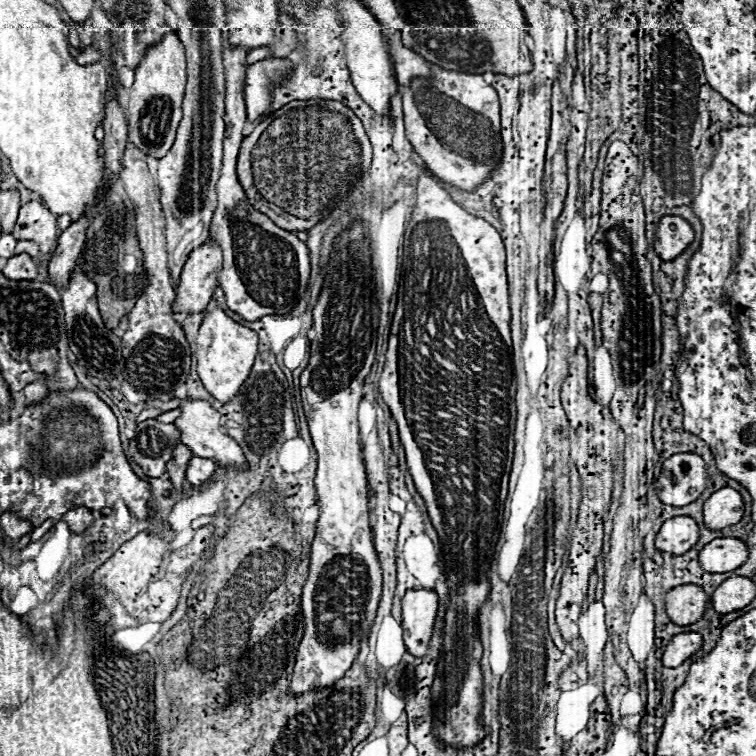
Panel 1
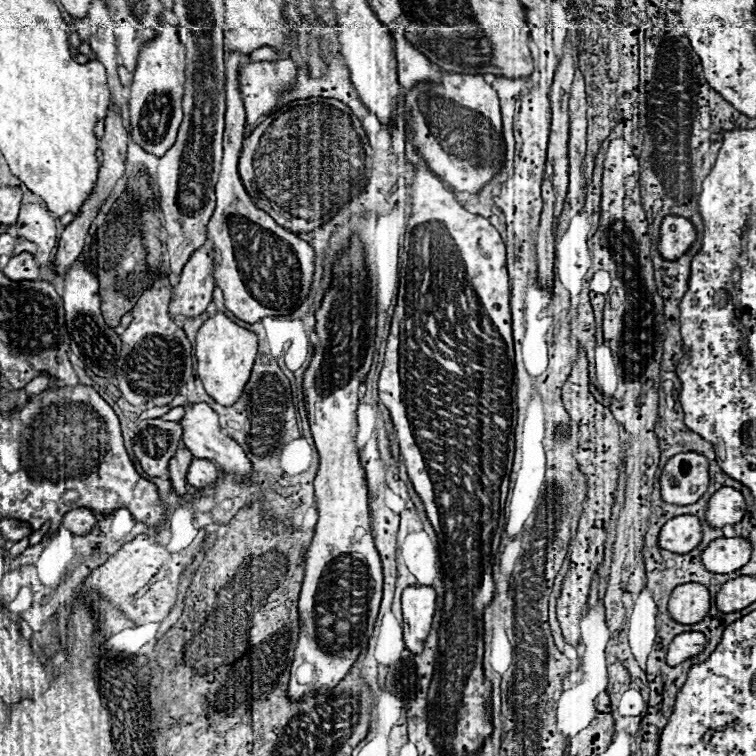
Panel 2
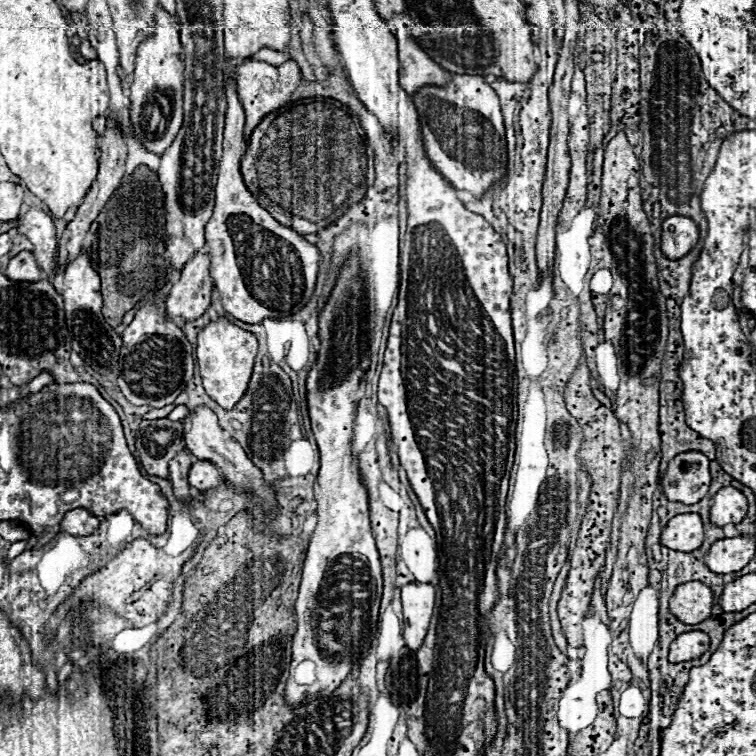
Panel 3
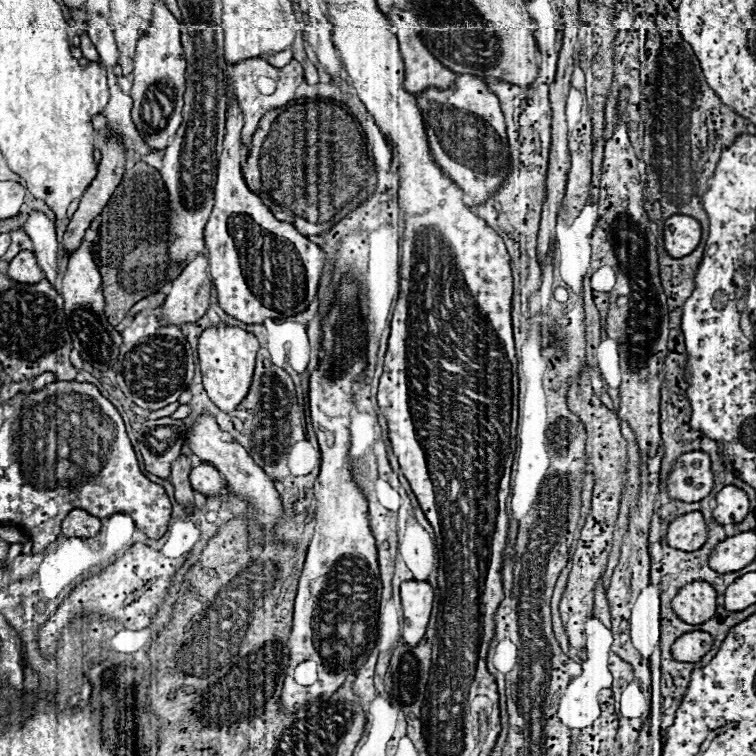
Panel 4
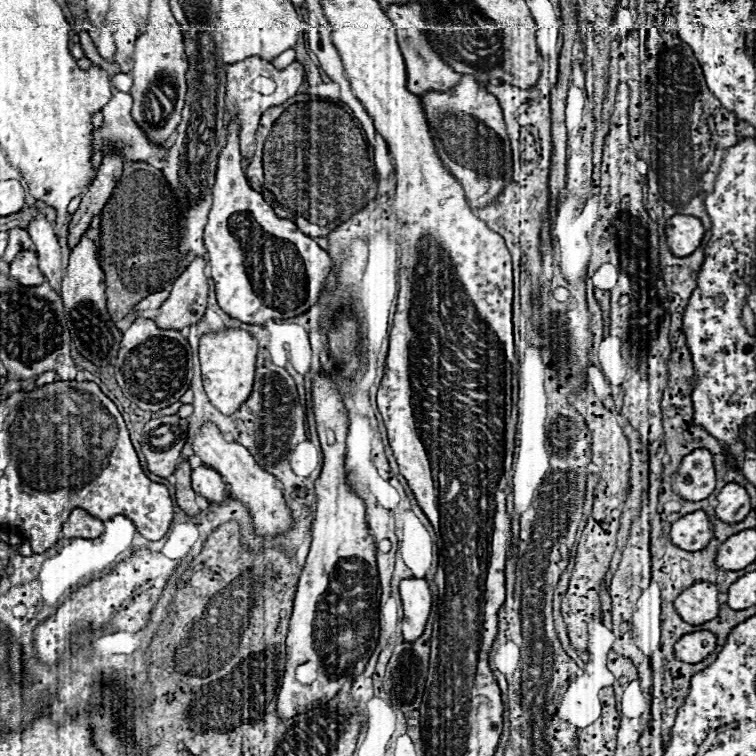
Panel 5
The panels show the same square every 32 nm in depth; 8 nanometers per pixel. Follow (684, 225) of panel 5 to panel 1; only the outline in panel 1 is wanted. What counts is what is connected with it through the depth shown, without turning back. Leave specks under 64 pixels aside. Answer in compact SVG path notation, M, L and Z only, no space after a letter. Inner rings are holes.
M662 216L656 226L654 250L662 260L674 260L692 242L694 232L686 220L680 216Z

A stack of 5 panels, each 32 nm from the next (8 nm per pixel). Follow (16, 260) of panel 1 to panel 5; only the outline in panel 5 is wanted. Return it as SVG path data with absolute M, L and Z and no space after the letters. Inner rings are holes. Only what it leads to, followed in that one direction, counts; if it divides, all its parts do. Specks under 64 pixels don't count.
M22 250L12 262L10 262L10 276L14 280L20 280L20 284L40 284L44 280L44 274L38 268L36 252Z

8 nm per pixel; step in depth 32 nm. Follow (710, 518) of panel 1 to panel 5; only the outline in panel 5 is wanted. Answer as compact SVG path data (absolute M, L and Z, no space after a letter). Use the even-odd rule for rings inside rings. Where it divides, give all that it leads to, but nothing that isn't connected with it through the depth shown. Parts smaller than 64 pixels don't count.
M726 484L718 494L716 516L726 524L736 524L746 518L750 512L750 498L748 492L738 484Z

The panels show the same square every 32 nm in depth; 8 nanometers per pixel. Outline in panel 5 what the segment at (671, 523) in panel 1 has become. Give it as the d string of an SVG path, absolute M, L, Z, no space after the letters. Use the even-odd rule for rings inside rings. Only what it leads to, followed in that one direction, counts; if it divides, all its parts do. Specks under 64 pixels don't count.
M702 510L678 518L670 528L670 542L682 550L696 552L712 538L712 524Z

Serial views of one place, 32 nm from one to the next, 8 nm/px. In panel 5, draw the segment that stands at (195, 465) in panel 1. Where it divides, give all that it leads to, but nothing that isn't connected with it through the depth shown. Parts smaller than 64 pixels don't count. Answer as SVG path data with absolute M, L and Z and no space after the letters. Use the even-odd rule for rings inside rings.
M198 466L192 470L192 488L212 502L222 502L226 496L226 484L222 476L208 466Z

